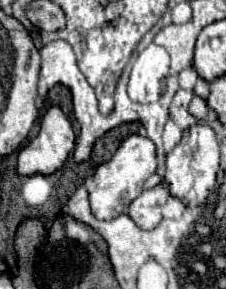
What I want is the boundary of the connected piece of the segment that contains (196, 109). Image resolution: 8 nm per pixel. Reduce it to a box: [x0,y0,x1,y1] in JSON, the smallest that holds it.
[189,96,209,120]

